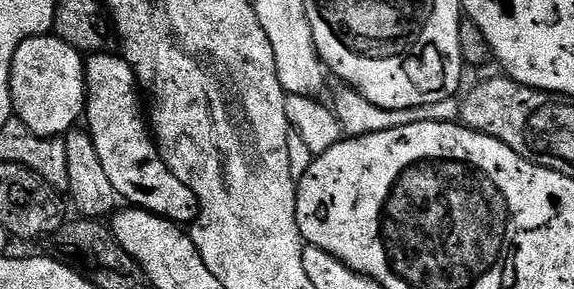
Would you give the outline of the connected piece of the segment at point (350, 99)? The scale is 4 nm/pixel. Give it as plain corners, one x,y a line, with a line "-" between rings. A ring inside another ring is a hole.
330,75
327,80
327,86
333,96
335,115
327,107
307,97
307,94
304,93
288,95
286,100
288,125
303,138
305,145
315,156
331,149
342,139
343,134
349,138
352,136
368,136
370,133
381,133
385,130
396,129
398,126
413,125
421,121
456,123
459,120
462,105
460,99
455,96
443,99
441,102
430,103
429,106
391,111
369,102
358,91
344,83
339,76
-
341,128
344,131
343,133
341,133

